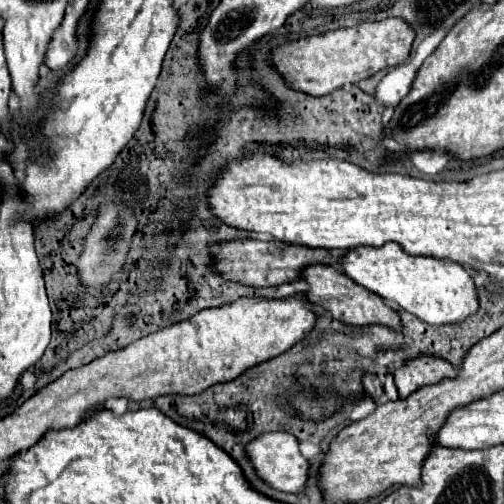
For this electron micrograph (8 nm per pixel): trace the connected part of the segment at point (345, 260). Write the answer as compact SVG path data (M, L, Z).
M385 243L383 247L353 247L339 259L339 265L349 279L429 325L461 323L479 307L473 279L461 265L429 255L405 255L397 243Z

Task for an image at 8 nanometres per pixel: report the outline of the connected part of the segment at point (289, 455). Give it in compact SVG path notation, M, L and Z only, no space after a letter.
M263 433L245 445L245 453L257 473L269 487L285 493L297 493L307 481L307 459L299 453L299 441L291 433Z

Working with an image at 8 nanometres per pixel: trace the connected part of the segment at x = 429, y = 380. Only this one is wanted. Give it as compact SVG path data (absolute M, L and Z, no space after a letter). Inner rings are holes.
M417 357L405 361L395 371L395 385L399 391L399 399L407 399L411 393L425 385L441 383L443 379L455 379L457 371L451 363L445 363L437 357Z

